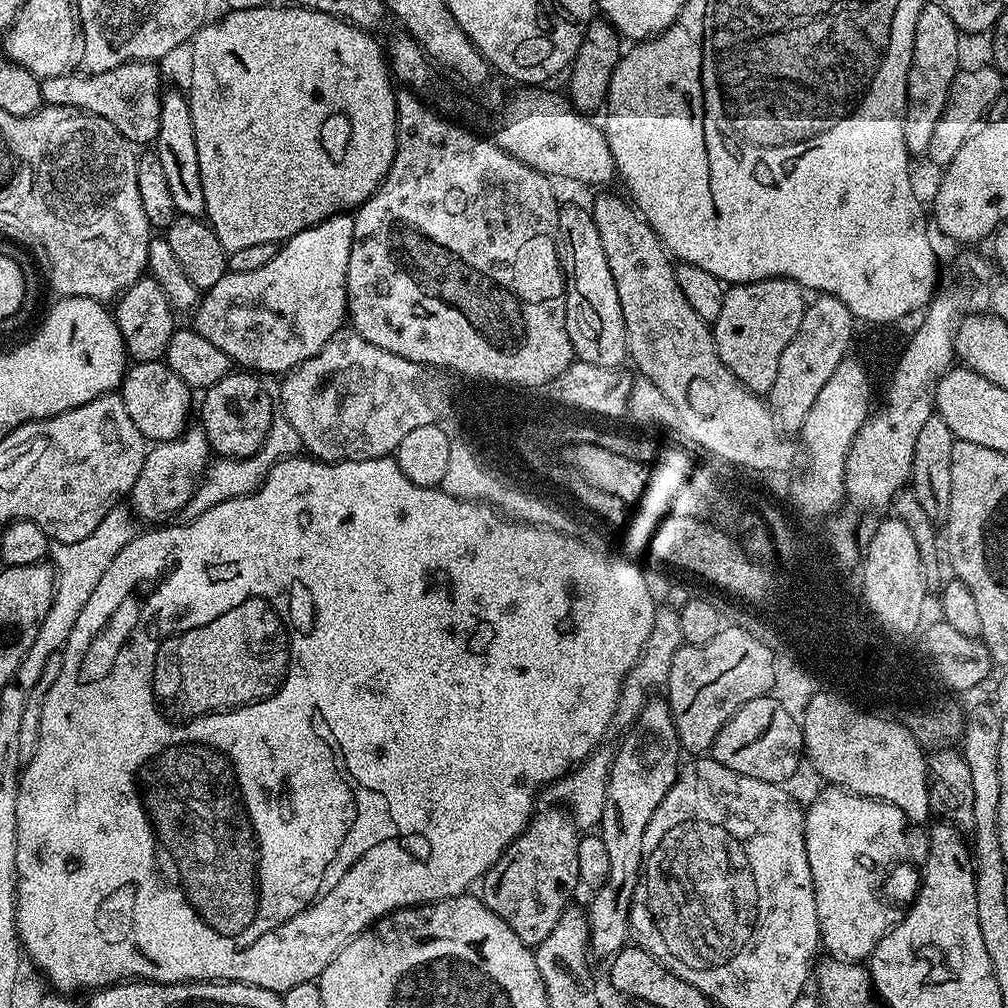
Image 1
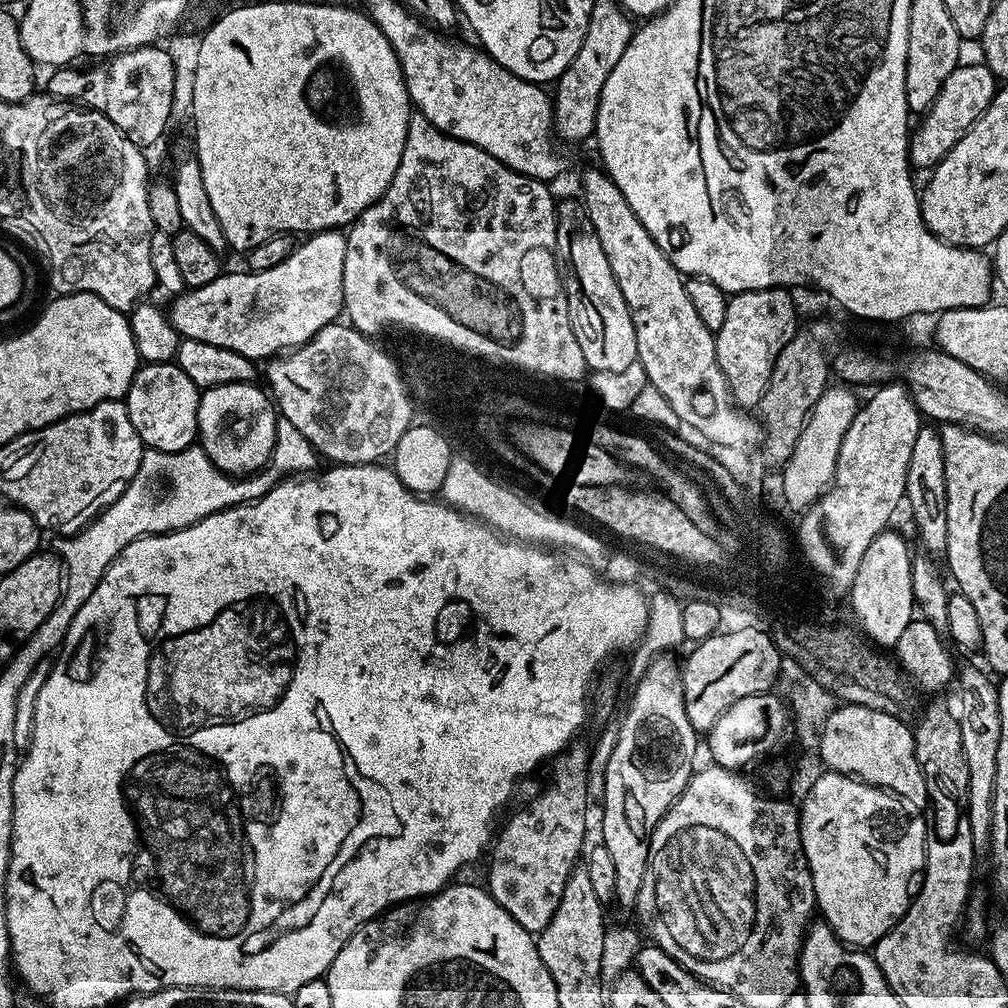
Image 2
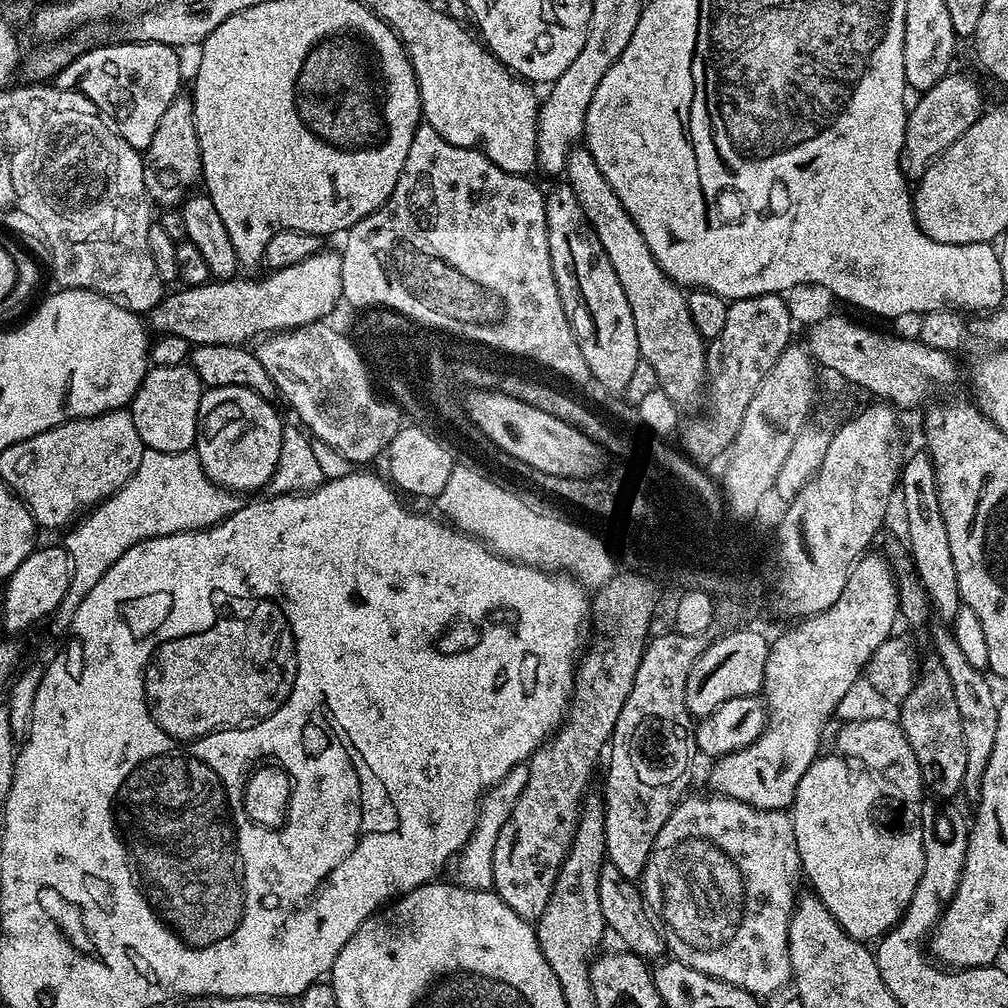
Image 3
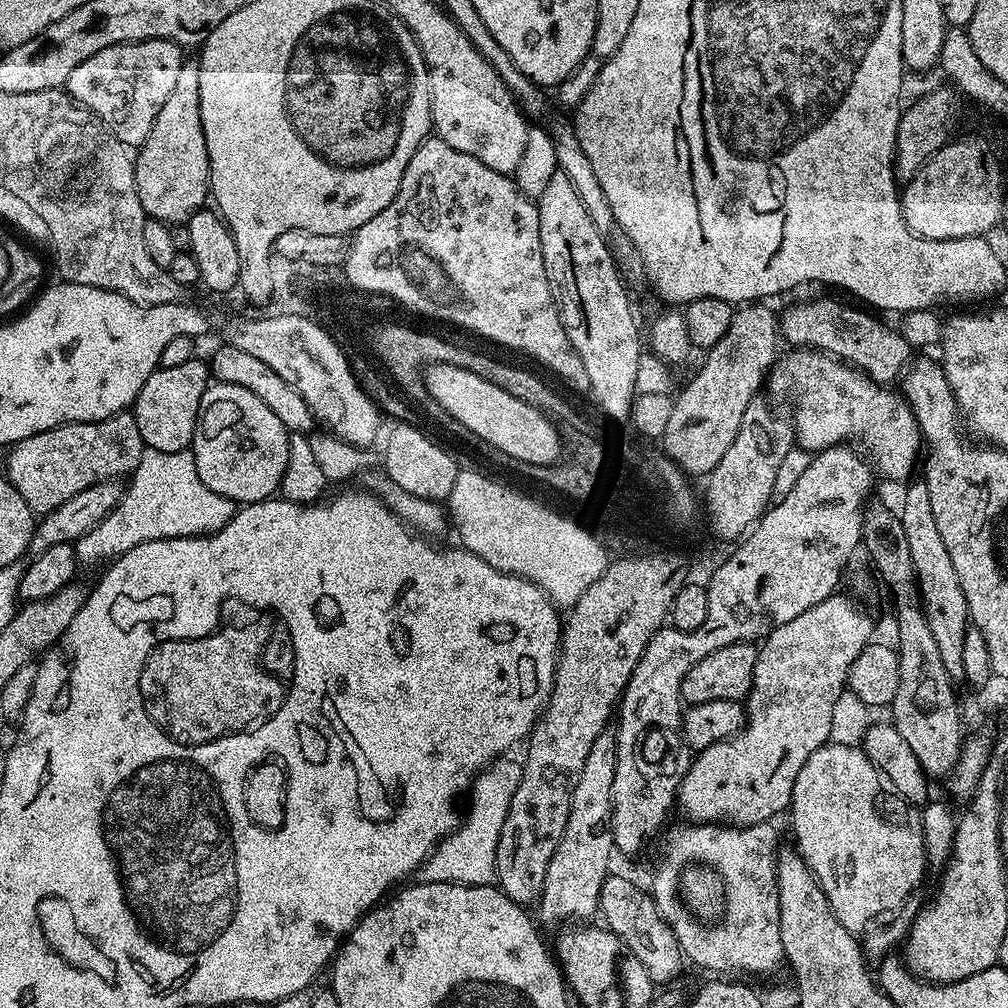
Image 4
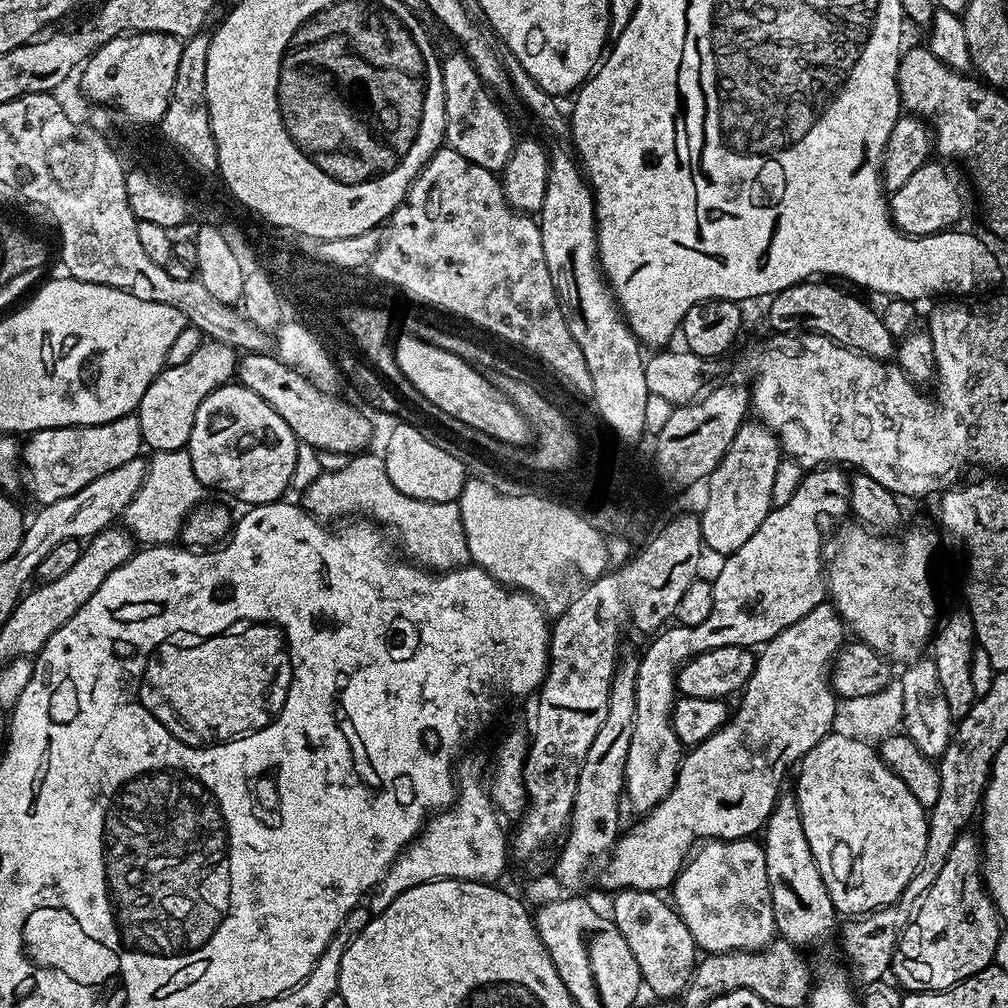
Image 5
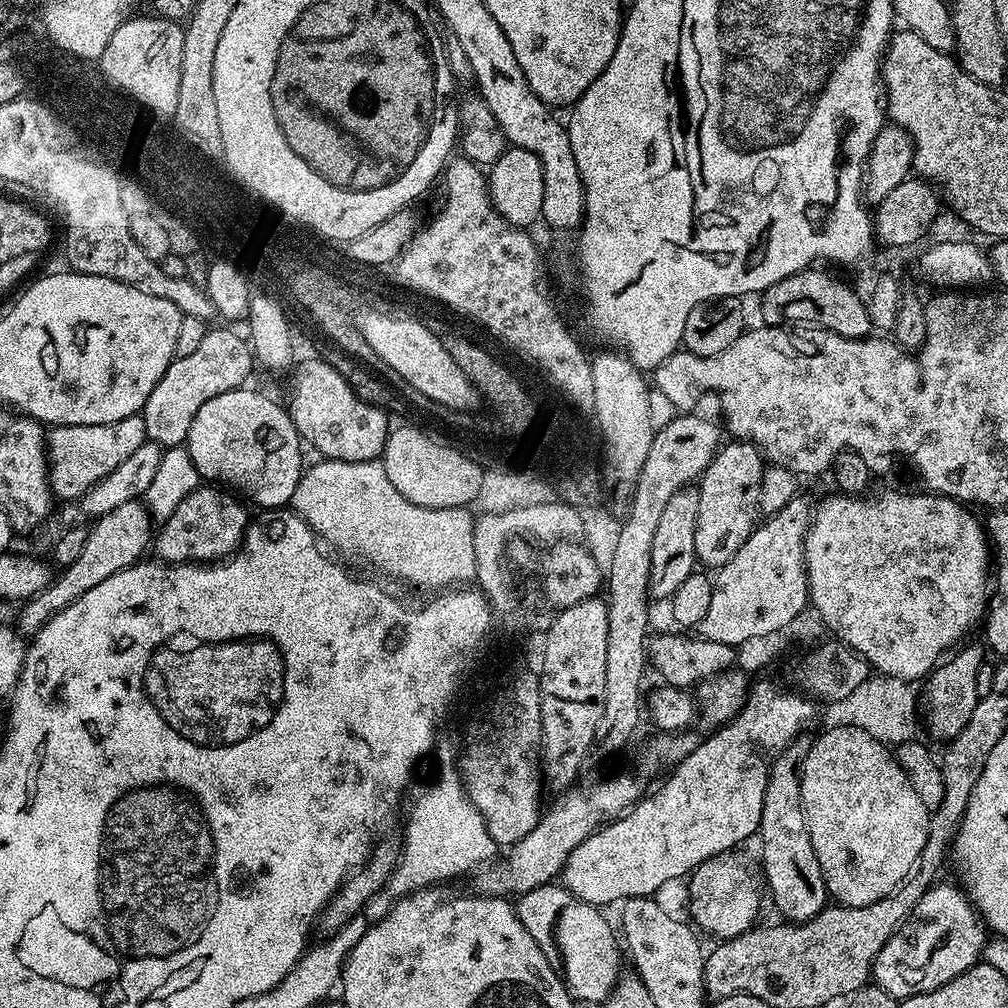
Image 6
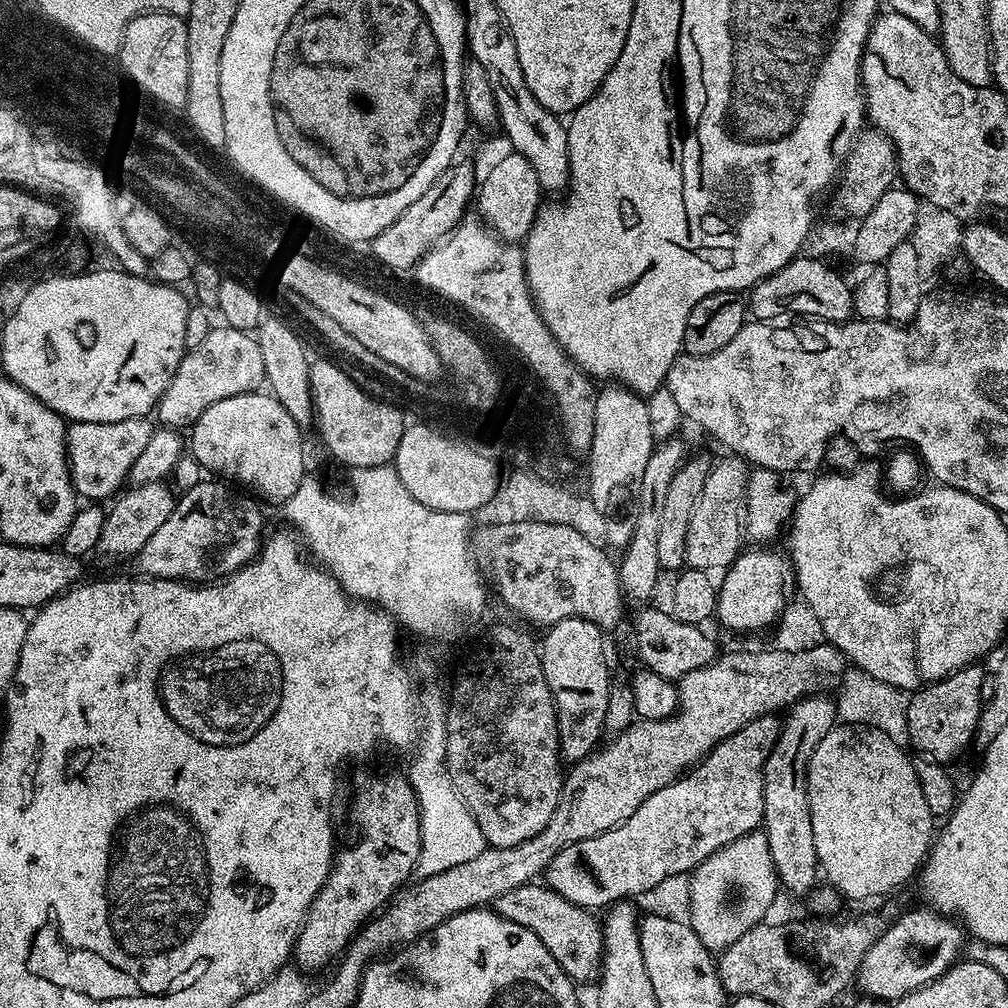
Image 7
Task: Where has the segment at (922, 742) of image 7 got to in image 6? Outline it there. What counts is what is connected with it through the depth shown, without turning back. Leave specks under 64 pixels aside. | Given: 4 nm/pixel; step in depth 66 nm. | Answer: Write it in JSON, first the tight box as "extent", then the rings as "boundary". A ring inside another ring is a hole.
{"extent":[922,643,986,742],"boundary":[[[983,643],[959,645],[947,658],[928,673],[923,681],[924,696],[922,692],[922,724],[928,727],[928,732],[936,740],[942,742],[952,741],[955,736],[962,734],[962,726],[970,722],[970,714],[974,714],[974,706],[980,700],[976,689],[978,670],[986,662],[986,648]],[[949,659],[949,660],[948,660]],[[924,712],[924,716],[923,716]]]}

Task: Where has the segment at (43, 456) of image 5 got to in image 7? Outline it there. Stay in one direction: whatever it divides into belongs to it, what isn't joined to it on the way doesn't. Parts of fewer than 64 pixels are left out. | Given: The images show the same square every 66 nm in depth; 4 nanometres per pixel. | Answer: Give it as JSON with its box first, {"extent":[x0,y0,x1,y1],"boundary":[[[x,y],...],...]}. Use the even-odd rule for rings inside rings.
{"extent":[67,416,154,502],"boundary":[[[135,416],[122,422],[72,422],[67,425],[68,472],[72,475],[77,497],[88,502],[104,502],[125,487],[133,466],[138,458],[142,458],[146,446],[150,446],[154,431],[154,424],[150,421],[143,416]]]}

